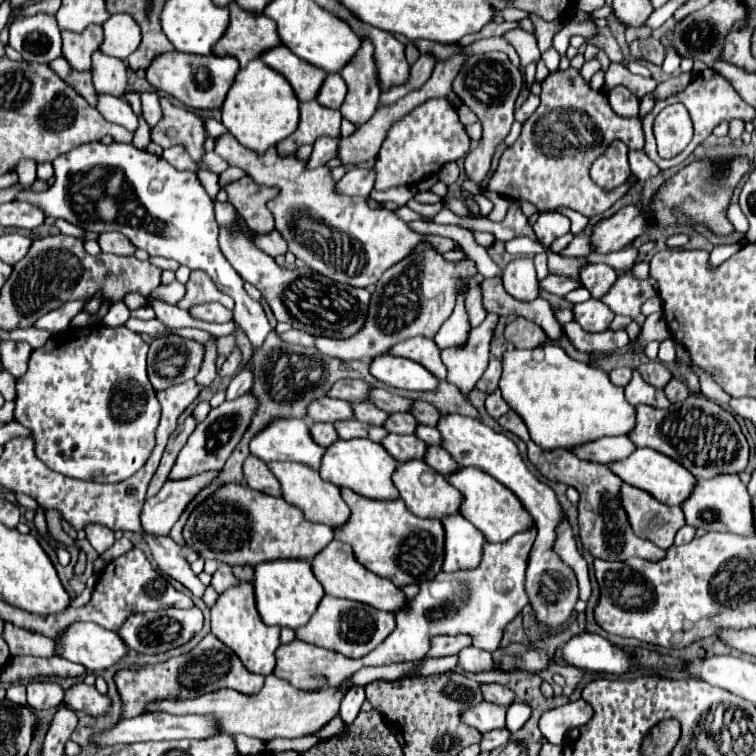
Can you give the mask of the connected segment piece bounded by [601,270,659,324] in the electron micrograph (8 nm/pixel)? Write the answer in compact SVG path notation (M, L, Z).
M625 270L623 274L619 274L615 284L601 298L601 302L607 304L613 312L631 316L635 322L643 324L645 316L641 314L639 308L647 298L653 298L657 294L659 294L659 284L651 276L639 280L631 274L631 270Z

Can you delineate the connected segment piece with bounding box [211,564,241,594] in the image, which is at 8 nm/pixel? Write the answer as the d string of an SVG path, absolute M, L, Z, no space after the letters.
M219 564L219 570L213 574L213 580L211 580L211 586L215 588L215 592L217 592L217 594L223 594L227 588L239 586L239 584L241 584L241 580L233 576L231 566Z

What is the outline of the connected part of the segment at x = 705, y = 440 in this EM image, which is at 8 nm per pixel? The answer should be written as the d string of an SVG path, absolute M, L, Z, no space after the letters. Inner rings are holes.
M689 396L683 402L671 404L667 410L651 408L645 404L635 406L635 428L627 438L635 446L653 448L679 464L683 464L695 478L713 478L717 474L739 474L747 468L749 444L735 422L733 414L705 396Z

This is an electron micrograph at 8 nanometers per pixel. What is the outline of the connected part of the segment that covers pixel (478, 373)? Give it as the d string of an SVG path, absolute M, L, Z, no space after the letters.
M487 314L481 326L471 328L465 346L441 350L441 360L449 370L447 382L457 386L465 396L469 396L469 392L475 388L477 380L483 376L489 364L489 344L497 320L499 320L497 314Z

